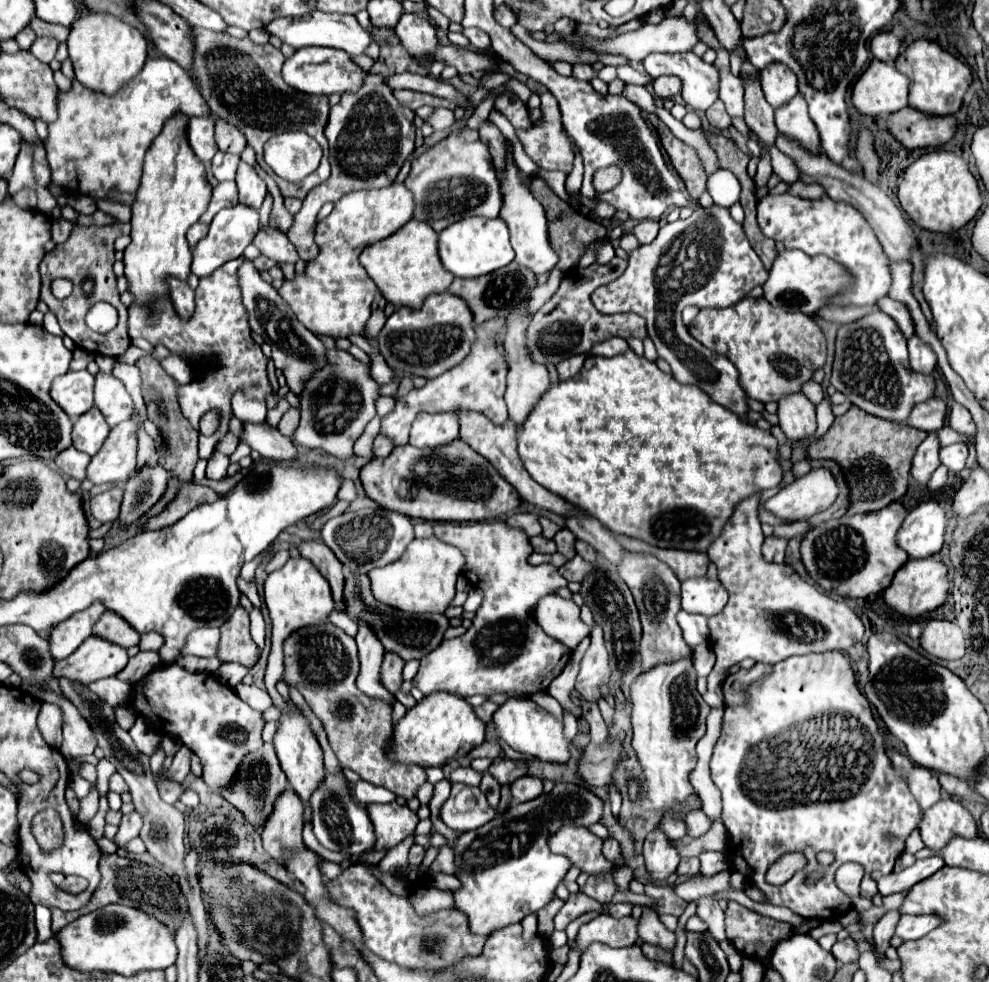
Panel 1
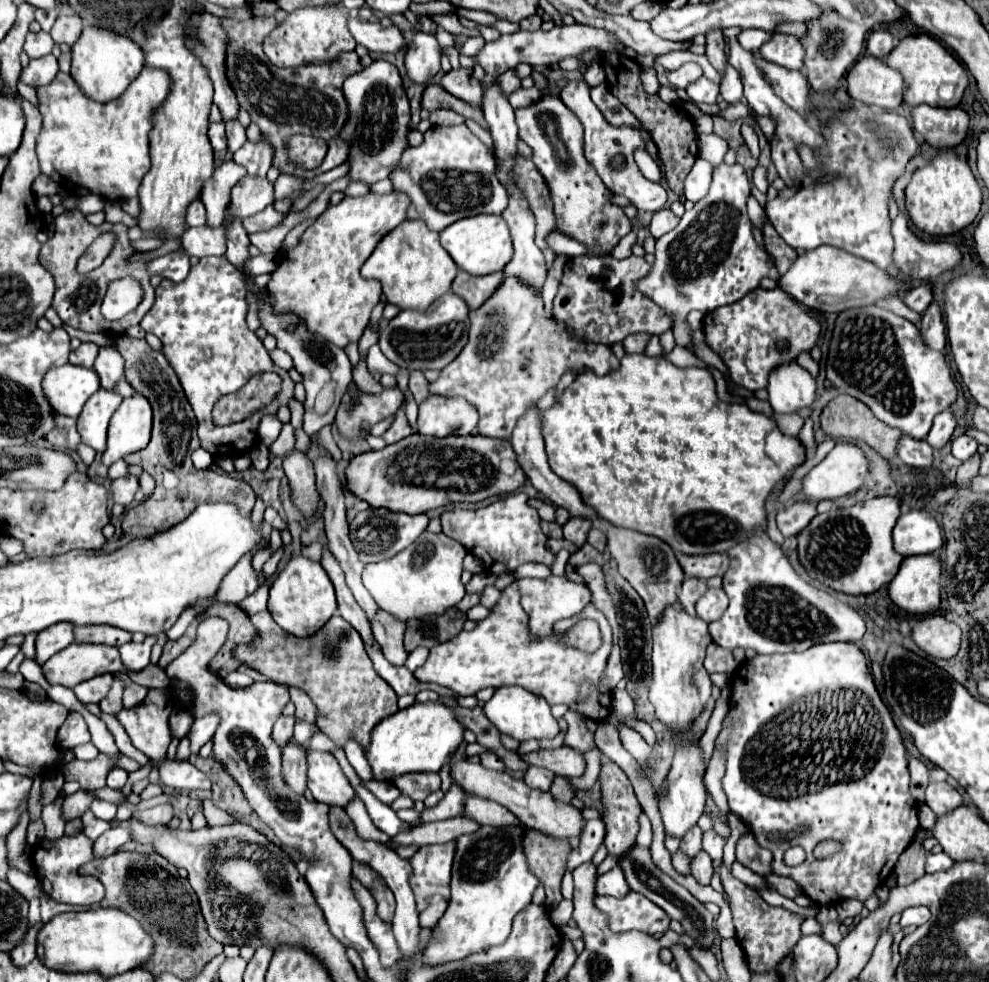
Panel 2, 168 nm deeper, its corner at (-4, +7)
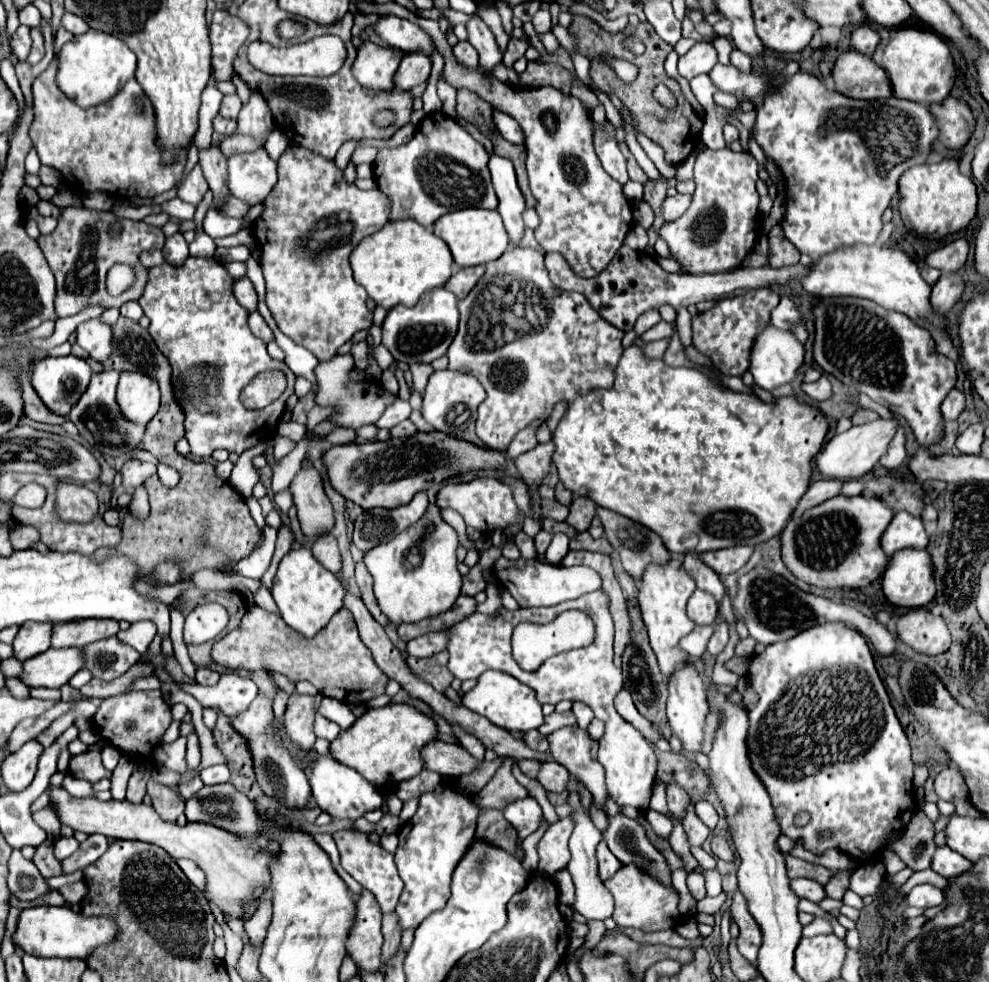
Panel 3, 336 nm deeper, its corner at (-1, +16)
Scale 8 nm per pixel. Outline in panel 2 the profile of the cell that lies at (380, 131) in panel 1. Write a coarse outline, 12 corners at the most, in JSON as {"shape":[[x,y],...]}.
{"shape":[[376,59],[344,81],[350,177],[386,179],[408,147],[398,69]]}

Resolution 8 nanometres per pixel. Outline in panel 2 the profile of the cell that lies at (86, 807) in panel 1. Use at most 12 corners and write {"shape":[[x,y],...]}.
{"shape":[[100,753],[92,761],[70,761],[64,771],[76,771],[80,787],[106,787],[112,767],[136,771],[140,765],[126,755],[112,759]]}

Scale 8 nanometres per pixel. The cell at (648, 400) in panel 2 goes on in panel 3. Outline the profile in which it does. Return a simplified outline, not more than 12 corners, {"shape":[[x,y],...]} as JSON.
{"shape":[[629,346],[553,432],[671,554],[779,534],[829,422]]}

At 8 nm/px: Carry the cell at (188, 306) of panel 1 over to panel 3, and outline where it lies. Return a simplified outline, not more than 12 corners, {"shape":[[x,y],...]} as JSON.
{"shape":[[183,234],[165,240],[165,262],[179,266],[189,258]]}

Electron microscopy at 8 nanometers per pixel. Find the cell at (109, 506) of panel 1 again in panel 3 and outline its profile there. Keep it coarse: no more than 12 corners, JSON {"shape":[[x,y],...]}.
{"shape":[[127,460],[121,468],[123,488],[133,490],[155,474],[155,464]]}

